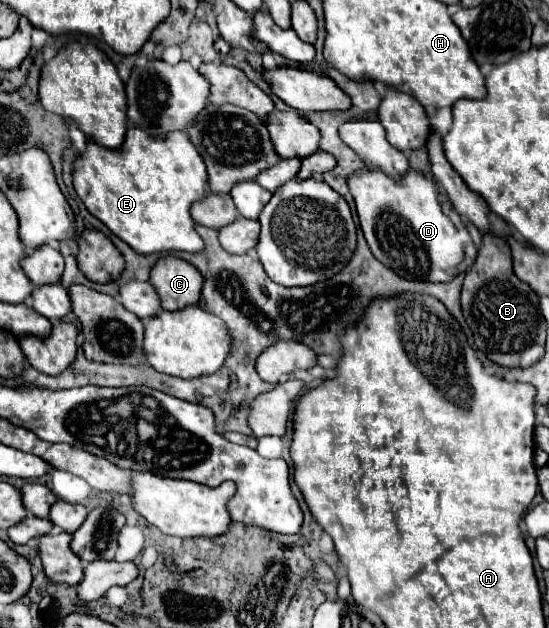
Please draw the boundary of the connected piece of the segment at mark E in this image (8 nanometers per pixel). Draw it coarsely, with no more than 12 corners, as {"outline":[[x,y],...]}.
{"outline":[[128,129],[74,163],[86,209],[140,255],[204,251],[204,159]]}

